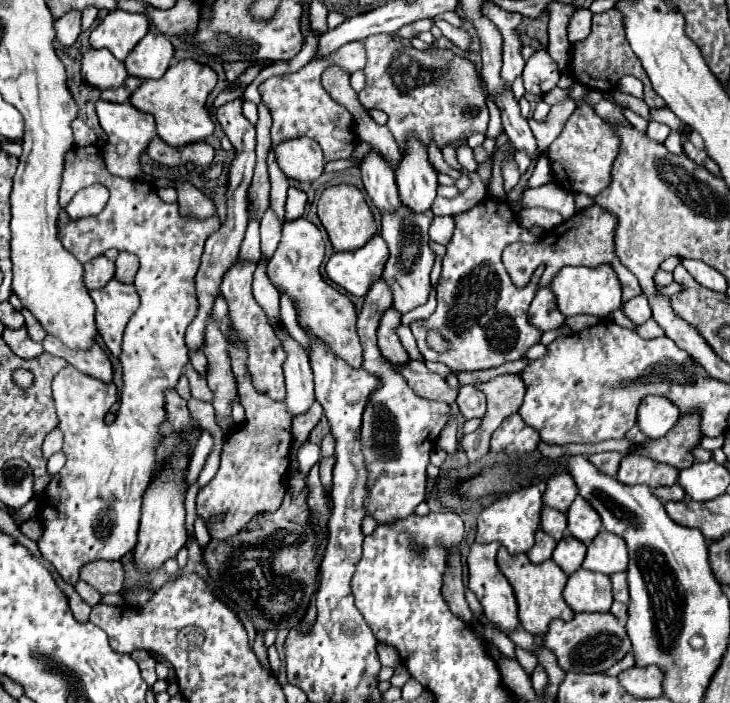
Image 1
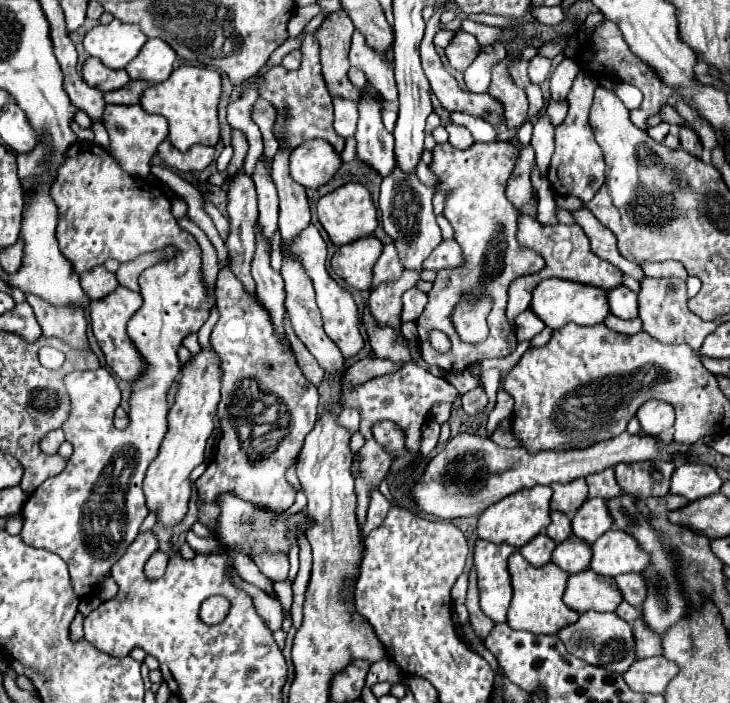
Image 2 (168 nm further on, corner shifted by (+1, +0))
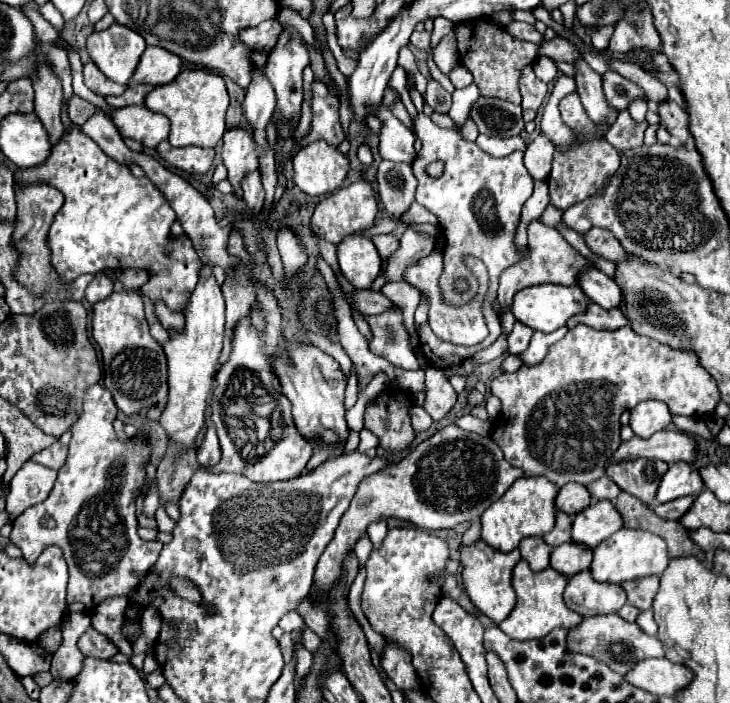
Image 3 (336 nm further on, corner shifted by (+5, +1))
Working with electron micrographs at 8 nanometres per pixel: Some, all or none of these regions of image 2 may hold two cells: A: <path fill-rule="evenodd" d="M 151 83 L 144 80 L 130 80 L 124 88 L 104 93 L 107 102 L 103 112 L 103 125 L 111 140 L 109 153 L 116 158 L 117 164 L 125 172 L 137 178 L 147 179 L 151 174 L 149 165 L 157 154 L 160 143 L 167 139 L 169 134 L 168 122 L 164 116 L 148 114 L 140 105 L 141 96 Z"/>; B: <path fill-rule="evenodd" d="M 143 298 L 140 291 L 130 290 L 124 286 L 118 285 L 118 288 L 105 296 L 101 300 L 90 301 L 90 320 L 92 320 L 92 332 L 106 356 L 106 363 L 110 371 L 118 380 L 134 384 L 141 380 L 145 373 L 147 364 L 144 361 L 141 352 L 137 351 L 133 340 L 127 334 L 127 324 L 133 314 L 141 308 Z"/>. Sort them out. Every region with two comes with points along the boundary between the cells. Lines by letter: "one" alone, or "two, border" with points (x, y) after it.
A: two, border (107, 104), (123, 104), (138, 105)
B: one

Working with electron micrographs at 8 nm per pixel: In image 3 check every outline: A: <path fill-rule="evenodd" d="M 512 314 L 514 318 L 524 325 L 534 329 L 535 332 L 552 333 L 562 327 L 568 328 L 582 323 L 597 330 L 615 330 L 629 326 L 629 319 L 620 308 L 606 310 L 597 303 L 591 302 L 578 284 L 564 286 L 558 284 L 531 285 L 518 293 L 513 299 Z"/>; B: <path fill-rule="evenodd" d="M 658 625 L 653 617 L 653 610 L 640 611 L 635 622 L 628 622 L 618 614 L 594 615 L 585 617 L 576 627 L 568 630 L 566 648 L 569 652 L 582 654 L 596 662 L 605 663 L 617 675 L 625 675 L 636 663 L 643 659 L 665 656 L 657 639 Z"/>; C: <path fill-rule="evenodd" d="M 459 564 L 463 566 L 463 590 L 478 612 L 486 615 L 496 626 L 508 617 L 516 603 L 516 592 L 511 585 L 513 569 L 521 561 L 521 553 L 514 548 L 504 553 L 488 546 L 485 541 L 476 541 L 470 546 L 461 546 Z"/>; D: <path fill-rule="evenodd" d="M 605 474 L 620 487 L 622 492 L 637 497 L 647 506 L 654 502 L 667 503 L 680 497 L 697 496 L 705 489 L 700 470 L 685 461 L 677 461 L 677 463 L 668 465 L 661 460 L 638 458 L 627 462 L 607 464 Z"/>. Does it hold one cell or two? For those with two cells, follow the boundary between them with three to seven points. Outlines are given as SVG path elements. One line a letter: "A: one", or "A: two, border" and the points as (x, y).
A: two, border (591, 302), (585, 313), (573, 317), (567, 325)
B: two, border (634, 622), (646, 634), (656, 636)
C: one
D: two, border (669, 465), (657, 486), (655, 501)

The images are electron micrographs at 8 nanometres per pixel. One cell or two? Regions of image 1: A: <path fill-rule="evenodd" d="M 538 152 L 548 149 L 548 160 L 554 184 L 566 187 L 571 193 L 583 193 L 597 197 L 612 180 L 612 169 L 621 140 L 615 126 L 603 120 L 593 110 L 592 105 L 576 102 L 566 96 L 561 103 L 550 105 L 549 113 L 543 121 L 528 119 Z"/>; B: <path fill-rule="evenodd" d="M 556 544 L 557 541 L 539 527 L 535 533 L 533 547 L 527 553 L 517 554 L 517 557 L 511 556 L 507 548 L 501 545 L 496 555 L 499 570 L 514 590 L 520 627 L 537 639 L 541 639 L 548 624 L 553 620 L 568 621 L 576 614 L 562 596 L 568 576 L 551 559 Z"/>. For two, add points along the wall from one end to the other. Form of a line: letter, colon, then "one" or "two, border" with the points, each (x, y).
A: two, border (577, 102), (560, 132), (548, 148)
B: two, border (527, 553), (528, 559), (535, 563), (550, 559)

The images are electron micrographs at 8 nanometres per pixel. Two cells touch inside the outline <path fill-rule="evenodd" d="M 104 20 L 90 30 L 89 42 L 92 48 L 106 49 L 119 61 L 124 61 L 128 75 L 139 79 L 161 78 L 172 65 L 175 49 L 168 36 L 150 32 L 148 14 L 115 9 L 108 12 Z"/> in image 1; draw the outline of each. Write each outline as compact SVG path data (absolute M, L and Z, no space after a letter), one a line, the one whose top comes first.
M115 9L108 12L104 20L90 30L89 42L92 48L106 49L119 61L124 61L150 32L148 14Z
M148 32L125 57L128 75L139 79L161 78L172 65L175 49L169 37L162 33Z

